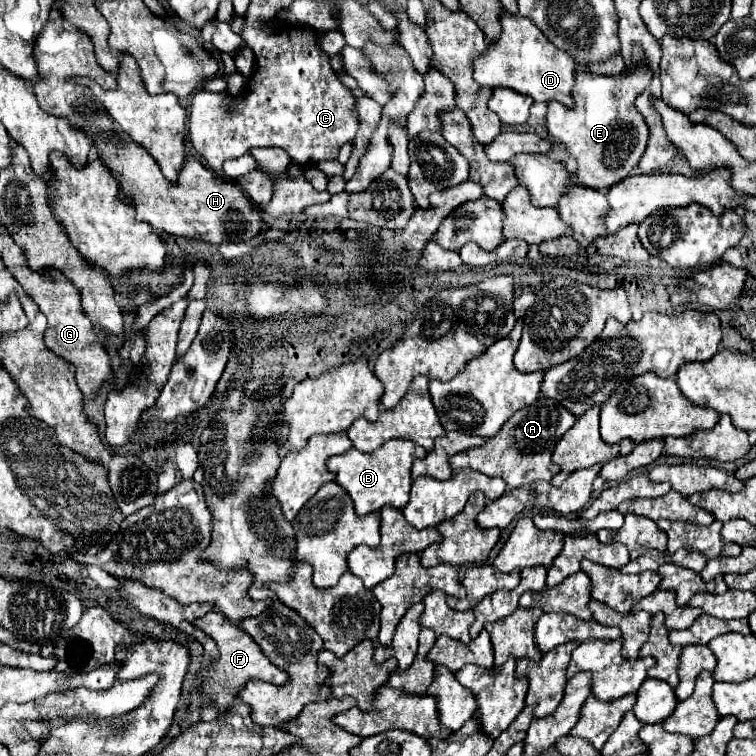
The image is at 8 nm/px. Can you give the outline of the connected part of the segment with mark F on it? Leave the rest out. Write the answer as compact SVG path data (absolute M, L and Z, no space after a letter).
M211 611L205 617L197 619L195 625L199 625L199 629L203 629L205 633L211 633L211 637L219 649L219 659L215 663L211 663L205 671L201 671L201 677L205 677L205 693L215 695L215 705L219 707L219 711L227 711L233 705L233 701L239 697L239 689L243 685L247 685L247 681L251 681L251 679L267 681L273 685L285 685L289 681L287 673L283 669L279 671L277 665L267 661L267 657L263 655L259 645L255 645L255 641L251 641L251 637L247 637L247 633L243 633L243 629L239 629L239 623L223 621L221 613Z

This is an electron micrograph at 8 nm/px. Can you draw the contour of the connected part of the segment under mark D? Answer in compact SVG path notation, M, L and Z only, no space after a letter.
M501 15L501 35L495 45L487 49L485 55L477 57L473 63L473 77L479 81L479 85L485 87L509 87L515 89L517 93L529 95L533 101L539 103L551 103L559 101L565 107L573 107L573 95L571 87L575 83L575 61L573 57L555 47L539 29L537 25L519 15Z

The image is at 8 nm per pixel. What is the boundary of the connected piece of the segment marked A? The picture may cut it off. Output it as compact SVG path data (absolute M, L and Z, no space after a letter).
M541 395L533 405L527 405L519 409L519 413L513 413L495 437L487 439L475 449L453 455L449 459L451 467L453 471L471 467L489 477L501 477L509 487L521 487L533 481L551 481L551 477L559 473L559 467L551 461L551 453L559 443L559 437L571 429L575 419L577 417L571 411L563 409L563 405Z

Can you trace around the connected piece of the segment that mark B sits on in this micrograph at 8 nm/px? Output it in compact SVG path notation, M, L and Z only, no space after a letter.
M395 439L381 445L375 453L349 449L343 455L333 455L327 461L327 469L337 475L335 481L351 495L357 515L367 515L371 511L379 511L383 505L393 505L397 509L405 507L411 489L411 465L415 459L426 455L425 449L418 444Z

